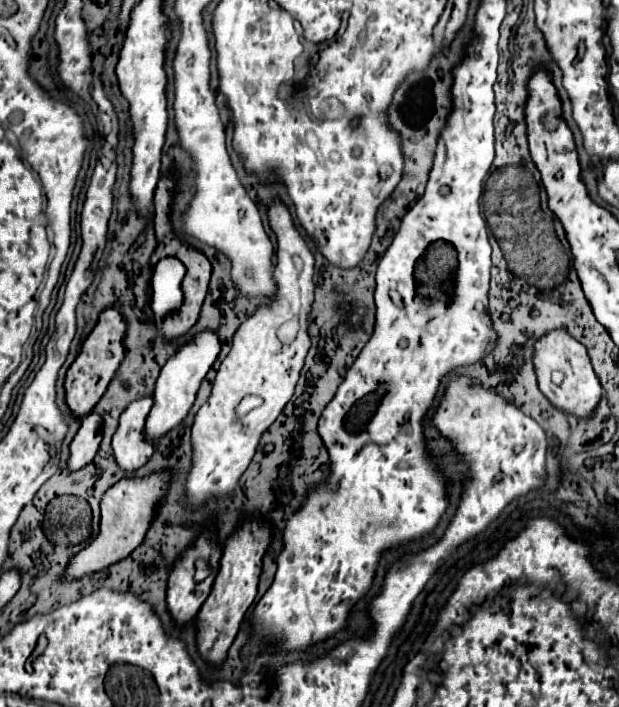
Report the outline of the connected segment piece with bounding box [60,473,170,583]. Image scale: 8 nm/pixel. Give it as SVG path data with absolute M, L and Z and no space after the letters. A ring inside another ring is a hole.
M154 473L150 477L144 479L120 479L116 485L112 485L104 499L102 499L102 517L100 517L100 531L98 535L76 555L70 557L68 567L64 569L64 573L60 575L60 581L64 583L72 583L72 581L80 581L84 577L90 577L92 573L98 573L118 561L122 561L124 557L128 557L144 539L146 529L152 521L152 503L156 501L156 495L164 495L166 487L168 487L170 477L166 473Z

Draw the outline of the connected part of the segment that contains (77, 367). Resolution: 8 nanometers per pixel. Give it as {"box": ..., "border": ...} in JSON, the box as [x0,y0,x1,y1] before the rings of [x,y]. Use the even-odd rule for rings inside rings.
{"box":[64,309,124,419],"border":[[[106,309],[94,331],[86,337],[80,355],[76,357],[76,361],[70,365],[68,373],[66,373],[66,381],[64,381],[64,391],[66,391],[66,405],[72,413],[74,419],[82,419],[86,415],[92,413],[94,405],[100,401],[100,397],[104,395],[110,379],[114,377],[120,361],[122,361],[122,337],[124,337],[124,321],[122,315],[116,309]]]}

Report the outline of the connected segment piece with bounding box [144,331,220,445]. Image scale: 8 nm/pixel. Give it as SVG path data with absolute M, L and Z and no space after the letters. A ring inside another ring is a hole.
M202 331L198 333L190 343L182 345L162 367L160 377L156 381L156 391L154 391L154 405L148 413L146 425L144 425L144 437L146 441L150 441L152 445L158 445L160 439L174 429L176 425L180 425L184 421L184 417L188 415L190 407L194 405L196 399L196 391L202 383L202 379L206 377L208 369L212 367L212 363L216 361L220 353L220 341L216 337L216 333L212 331Z

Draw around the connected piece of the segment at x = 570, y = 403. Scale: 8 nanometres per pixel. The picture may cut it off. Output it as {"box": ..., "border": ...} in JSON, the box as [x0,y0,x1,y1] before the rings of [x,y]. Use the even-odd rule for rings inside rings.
{"box":[534,331,602,419],"border":[[[550,331],[542,339],[538,339],[536,353],[534,353],[534,367],[536,367],[540,391],[548,397],[548,401],[556,409],[580,419],[588,419],[594,415],[596,405],[600,403],[602,397],[602,385],[590,365],[586,347],[582,347],[574,337],[570,337],[566,331]],[[552,371],[564,373],[564,381],[558,387],[552,383]]]}

